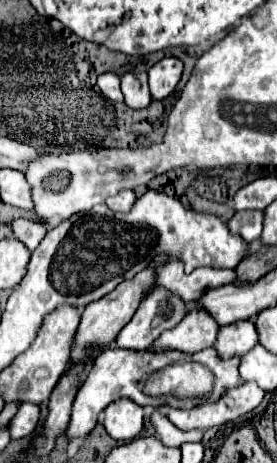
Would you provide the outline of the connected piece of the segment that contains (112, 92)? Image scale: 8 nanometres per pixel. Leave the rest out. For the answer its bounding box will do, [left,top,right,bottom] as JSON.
[97,72,123,102]

